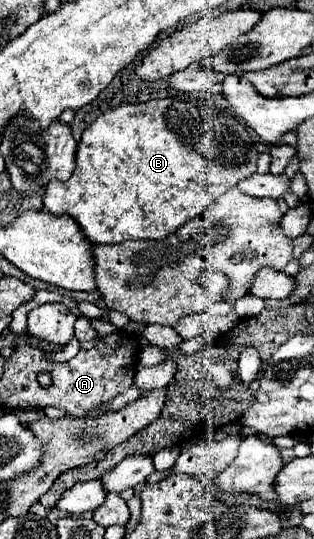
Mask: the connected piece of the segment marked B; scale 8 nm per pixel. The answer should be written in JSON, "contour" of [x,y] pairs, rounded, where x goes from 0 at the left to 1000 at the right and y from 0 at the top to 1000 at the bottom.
{"contour":[[[611,174],[478,186],[459,193],[389,193],[318,212],[261,245],[236,323],[210,338],[166,334],[146,345],[140,386],[172,401],[229,401],[274,442],[299,453],[522,445],[535,434],[561,430],[624,397],[682,378],[726,349],[815,319],[815,263],[809,245],[732,204]]]}

